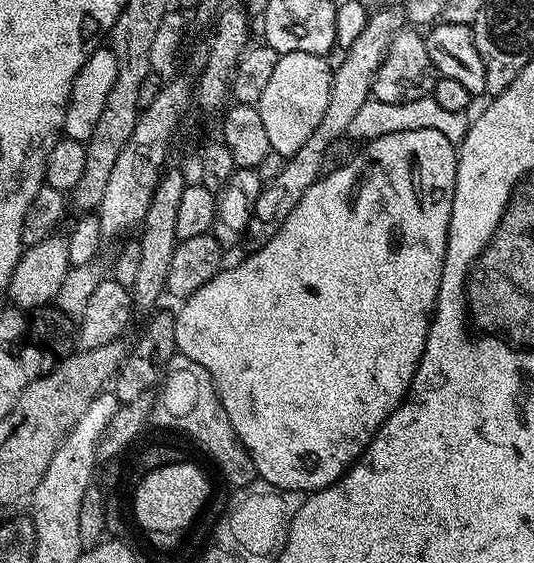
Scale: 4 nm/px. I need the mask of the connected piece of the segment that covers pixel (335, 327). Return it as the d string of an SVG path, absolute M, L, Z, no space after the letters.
M417 130L417 131L395 131L394 134L383 135L381 138L375 138L368 143L362 144L354 152L353 157L343 167L339 167L333 173L325 173L317 178L311 187L307 187L307 195L295 203L295 211L287 215L283 227L275 231L275 235L266 245L258 245L252 250L250 257L242 259L238 265L222 268L221 272L211 279L211 283L203 283L195 295L184 298L180 302L181 310L176 310L177 319L177 353L180 356L191 359L199 363L199 367L207 367L211 379L217 388L219 399L223 403L223 411L227 411L227 419L231 419L231 427L235 427L235 435L243 443L243 447L251 455L251 459L257 468L258 478L263 479L266 485L277 485L281 489L296 489L298 491L316 491L326 489L329 485L341 478L349 470L350 465L356 462L357 458L365 452L368 445L373 442L374 435L381 428L382 423L398 409L405 396L409 394L411 383L415 379L415 371L421 362L421 356L425 350L425 337L429 334L429 323L433 319L433 310L437 308L437 296L441 286L441 276L443 275L443 263L445 262L445 252L447 251L447 239L449 238L449 220L453 210L453 196L455 195L455 183L457 182L457 155L458 150L455 145L448 141L447 137L435 130Z

